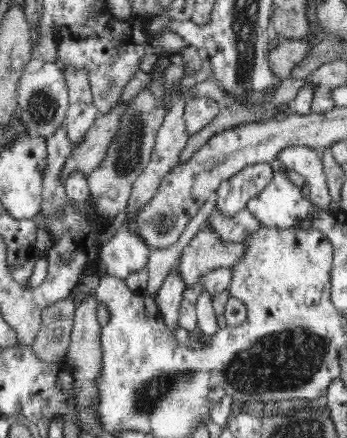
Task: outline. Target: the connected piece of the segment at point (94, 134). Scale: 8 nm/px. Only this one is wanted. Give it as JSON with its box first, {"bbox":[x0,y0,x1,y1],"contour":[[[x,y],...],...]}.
{"bbox":[61,102,126,182],"contour":[[[126,102],[115,106],[108,113],[98,114],[83,142],[72,150],[71,156],[65,160],[65,166],[61,170],[61,182],[71,178],[72,173],[81,173],[88,177],[93,170],[96,170],[107,156],[108,146],[113,142],[119,128],[119,118],[122,115]]]}

